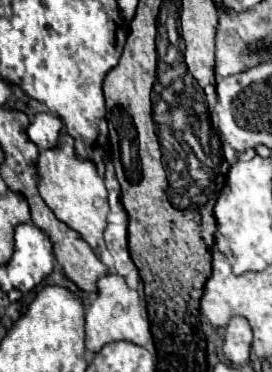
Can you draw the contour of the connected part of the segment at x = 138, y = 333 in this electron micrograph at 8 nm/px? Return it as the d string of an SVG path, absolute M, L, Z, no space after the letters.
M106 274L98 280L98 296L86 312L86 348L98 352L106 342L132 340L134 344L148 346L152 342L144 297L138 288L130 288L120 274Z

